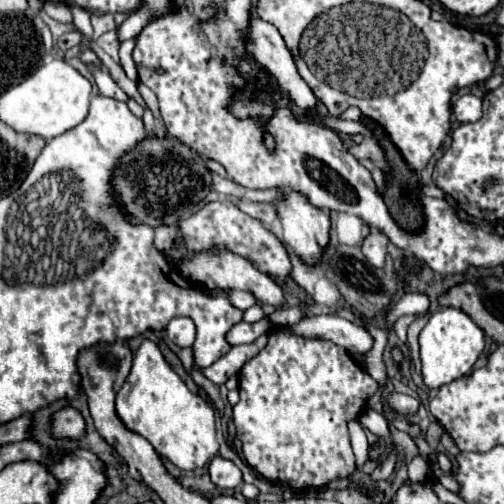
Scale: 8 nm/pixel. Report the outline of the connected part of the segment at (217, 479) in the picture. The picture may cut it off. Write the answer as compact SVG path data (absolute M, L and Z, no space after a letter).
M216 456L212 460L210 476L212 476L212 482L218 488L224 488L224 490L234 490L234 488L238 488L242 484L240 468L232 460L222 458L222 456Z

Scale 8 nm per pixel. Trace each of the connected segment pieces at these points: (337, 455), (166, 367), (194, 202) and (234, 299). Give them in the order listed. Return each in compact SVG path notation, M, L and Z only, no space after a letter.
M274 332L266 344L264 350L260 350L252 360L248 360L242 370L238 372L238 388L240 388L240 400L234 406L234 426L236 426L236 436L242 442L242 452L246 462L264 478L272 480L272 482L288 482L292 488L304 488L304 486L326 486L328 482L336 480L336 478L344 478L350 476L354 472L354 452L350 446L350 436L348 436L348 420L358 418L358 414L362 412L362 406L366 404L366 398L372 396L378 390L378 384L366 374L362 372L360 364L348 354L344 352L344 348L332 344L330 340L312 340L312 338L302 338L302 336L294 336L294 334L284 334L284 332Z
M149 339L140 344L132 370L116 396L116 414L130 432L146 438L160 458L168 458L182 470L202 468L218 454L214 410L202 396L194 396L188 390L159 347Z
M148 134L136 148L120 158L120 164L116 164L112 190L120 208L124 208L136 224L148 224L152 228L162 224L174 226L206 200L212 190L212 172L206 168L204 158L188 148L188 144L172 140L166 134Z
M228 290L226 296L228 296L228 302L240 310L248 310L256 302L256 298L250 292L242 292L242 290Z

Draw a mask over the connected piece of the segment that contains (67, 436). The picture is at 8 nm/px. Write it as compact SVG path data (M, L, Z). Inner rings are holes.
M66 406L52 414L52 436L62 440L80 440L86 436L86 422L78 408Z

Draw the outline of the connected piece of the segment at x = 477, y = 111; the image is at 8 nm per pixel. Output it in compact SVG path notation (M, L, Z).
M474 94L460 96L452 106L452 112L458 122L478 122L482 118L482 100Z

